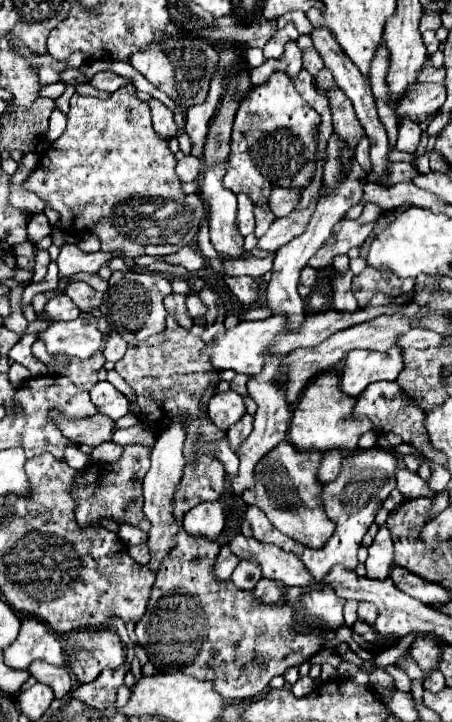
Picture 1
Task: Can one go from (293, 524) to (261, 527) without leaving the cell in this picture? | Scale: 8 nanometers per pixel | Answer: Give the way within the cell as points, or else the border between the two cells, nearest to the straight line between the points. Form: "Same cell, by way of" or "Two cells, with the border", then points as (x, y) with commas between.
Two cells, with the border (260, 508), (264, 510), (264, 513), (268, 516), (274, 527), (283, 531), (288, 537), (300, 540), (301, 543)

